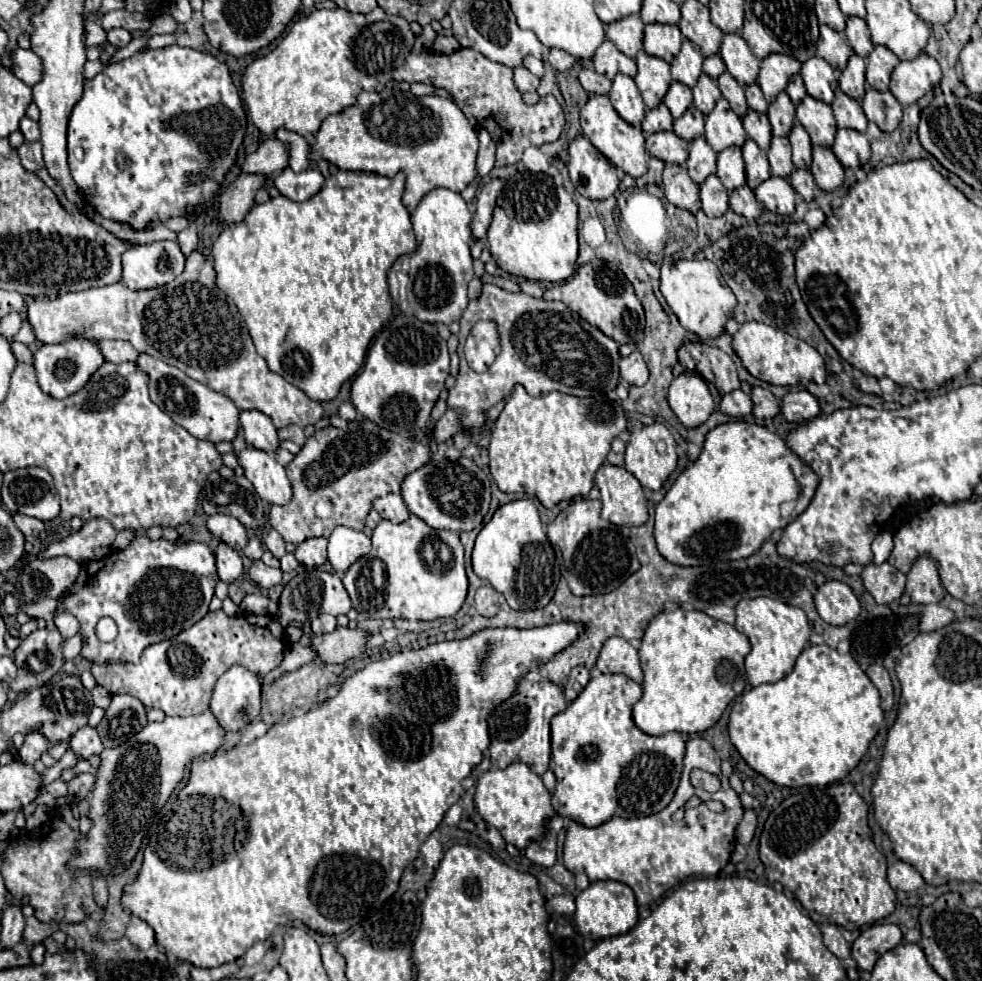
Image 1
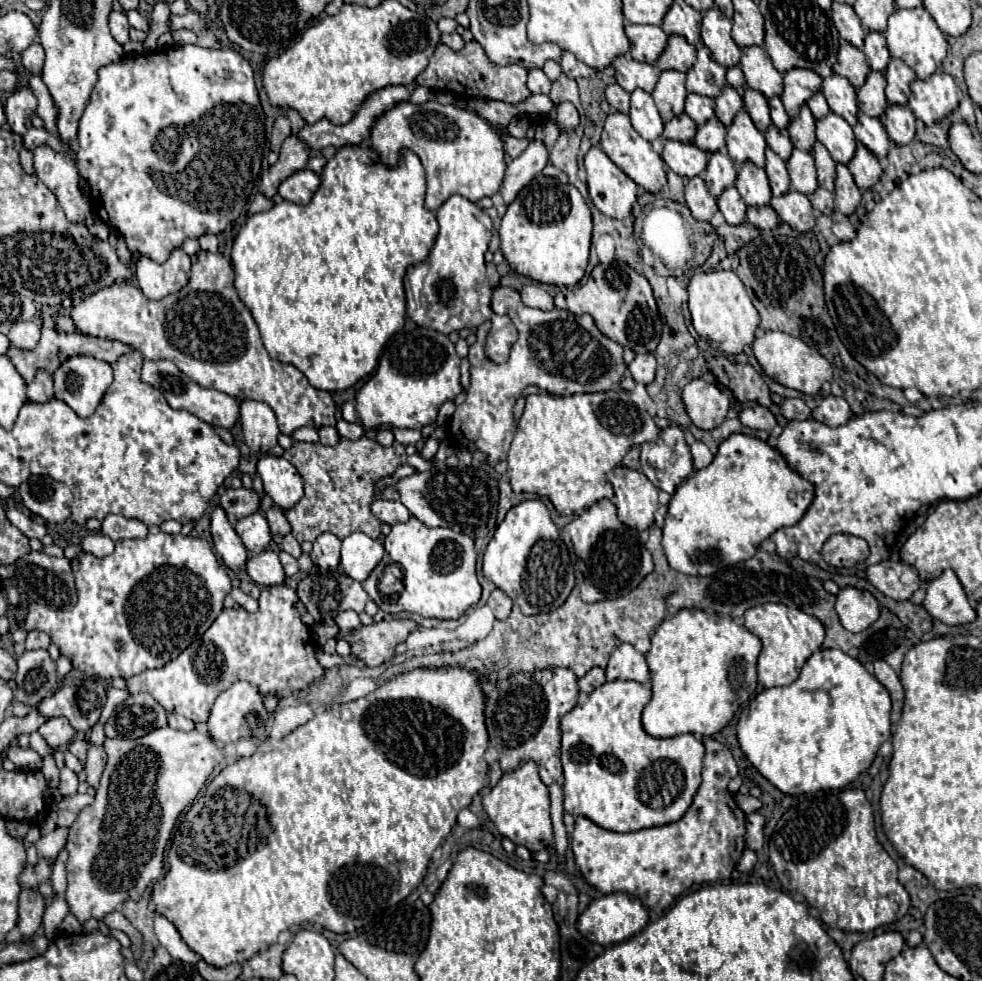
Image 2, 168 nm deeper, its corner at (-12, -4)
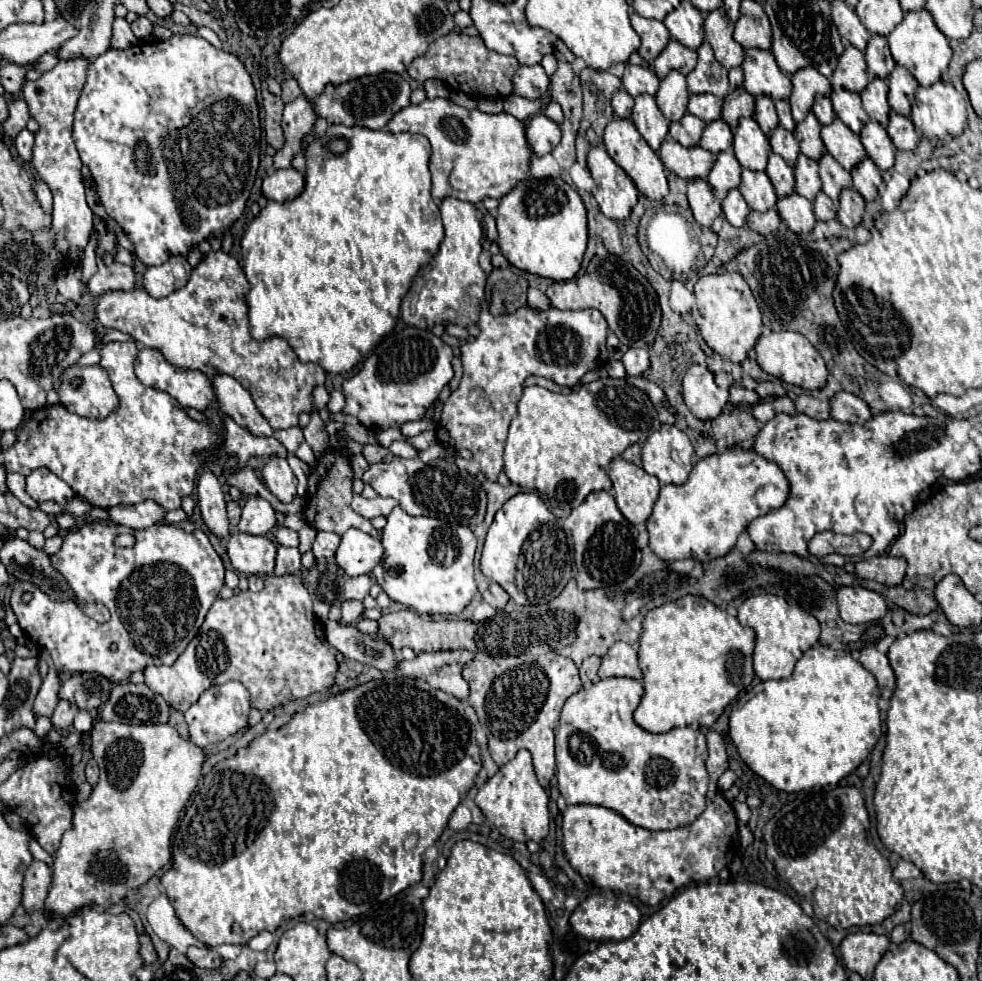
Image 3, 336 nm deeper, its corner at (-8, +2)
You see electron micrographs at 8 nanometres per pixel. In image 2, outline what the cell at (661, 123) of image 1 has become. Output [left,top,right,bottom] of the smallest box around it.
[663,112,695,142]

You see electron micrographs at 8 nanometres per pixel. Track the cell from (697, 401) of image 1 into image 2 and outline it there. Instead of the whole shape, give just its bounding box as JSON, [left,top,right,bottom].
[683,378,729,430]

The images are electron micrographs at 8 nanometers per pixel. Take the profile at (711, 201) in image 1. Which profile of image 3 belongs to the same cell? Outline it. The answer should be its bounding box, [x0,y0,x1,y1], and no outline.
[721,190,751,228]

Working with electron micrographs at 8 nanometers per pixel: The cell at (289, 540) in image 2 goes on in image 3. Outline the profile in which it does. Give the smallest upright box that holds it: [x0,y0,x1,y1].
[275,526,299,546]

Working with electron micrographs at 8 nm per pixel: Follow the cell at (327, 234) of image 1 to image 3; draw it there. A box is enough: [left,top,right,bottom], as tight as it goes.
[241,124,443,374]

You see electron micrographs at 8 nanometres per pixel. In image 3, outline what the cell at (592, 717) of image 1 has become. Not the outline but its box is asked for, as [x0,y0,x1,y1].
[555,678,709,830]

